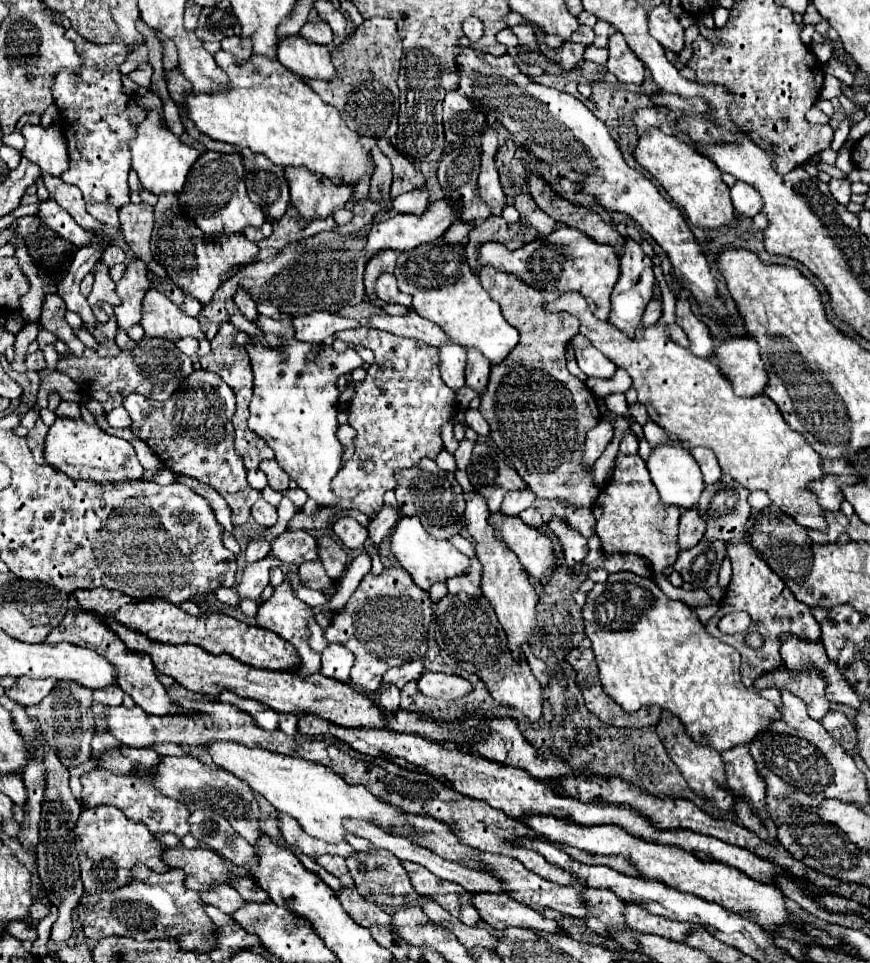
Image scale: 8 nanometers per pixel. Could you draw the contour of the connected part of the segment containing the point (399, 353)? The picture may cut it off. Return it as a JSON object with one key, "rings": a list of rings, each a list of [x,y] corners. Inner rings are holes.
{"rings":[[[361,302],[357,306],[343,306],[335,314],[341,314],[345,318],[353,318],[359,322],[357,328],[343,330],[341,334],[335,334],[333,338],[351,342],[357,346],[367,346],[375,354],[375,362],[367,368],[367,376],[361,382],[351,380],[351,386],[355,390],[355,396],[349,404],[349,424],[355,428],[355,452],[351,460],[343,464],[343,468],[333,478],[331,486],[341,498],[339,506],[345,508],[357,508],[367,516],[377,516],[377,512],[383,506],[383,494],[387,490],[397,488],[397,472],[417,466],[421,458],[435,458],[443,450],[441,440],[441,428],[445,422],[453,420],[457,416],[457,402],[455,402],[455,390],[451,390],[439,376],[437,370],[437,348],[425,346],[425,342],[417,342],[417,338],[401,338],[397,334],[387,334],[385,330],[377,330],[369,326],[369,318],[377,314],[387,312],[381,306],[373,306],[367,302]]]}

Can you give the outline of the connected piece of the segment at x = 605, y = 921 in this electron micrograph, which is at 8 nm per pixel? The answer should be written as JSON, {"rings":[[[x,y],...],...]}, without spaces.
{"rings":[[[589,888],[587,900],[591,900],[591,904],[595,906],[593,916],[585,920],[585,924],[593,932],[597,932],[601,936],[609,936],[609,928],[627,928],[625,918],[623,918],[625,904],[621,900],[617,900],[609,890]]]}

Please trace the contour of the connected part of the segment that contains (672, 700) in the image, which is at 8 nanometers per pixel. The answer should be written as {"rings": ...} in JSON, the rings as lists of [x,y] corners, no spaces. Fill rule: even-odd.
{"rings":[[[633,572],[609,574],[607,582],[595,584],[587,594],[583,618],[585,634],[593,642],[601,684],[625,712],[637,712],[639,708],[653,704],[661,706],[661,710],[667,710],[681,720],[691,740],[711,746],[717,752],[753,742],[761,730],[769,728],[769,722],[781,718],[779,710],[769,700],[743,686],[739,676],[741,656],[737,650],[719,638],[713,638],[687,604],[667,598],[651,578]]]}

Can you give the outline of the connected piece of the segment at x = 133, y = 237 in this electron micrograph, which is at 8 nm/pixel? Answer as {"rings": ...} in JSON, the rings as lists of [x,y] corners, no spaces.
{"rings":[[[127,204],[119,208],[119,218],[125,242],[139,260],[149,264],[153,260],[149,250],[149,240],[155,224],[153,208],[149,204]]]}

